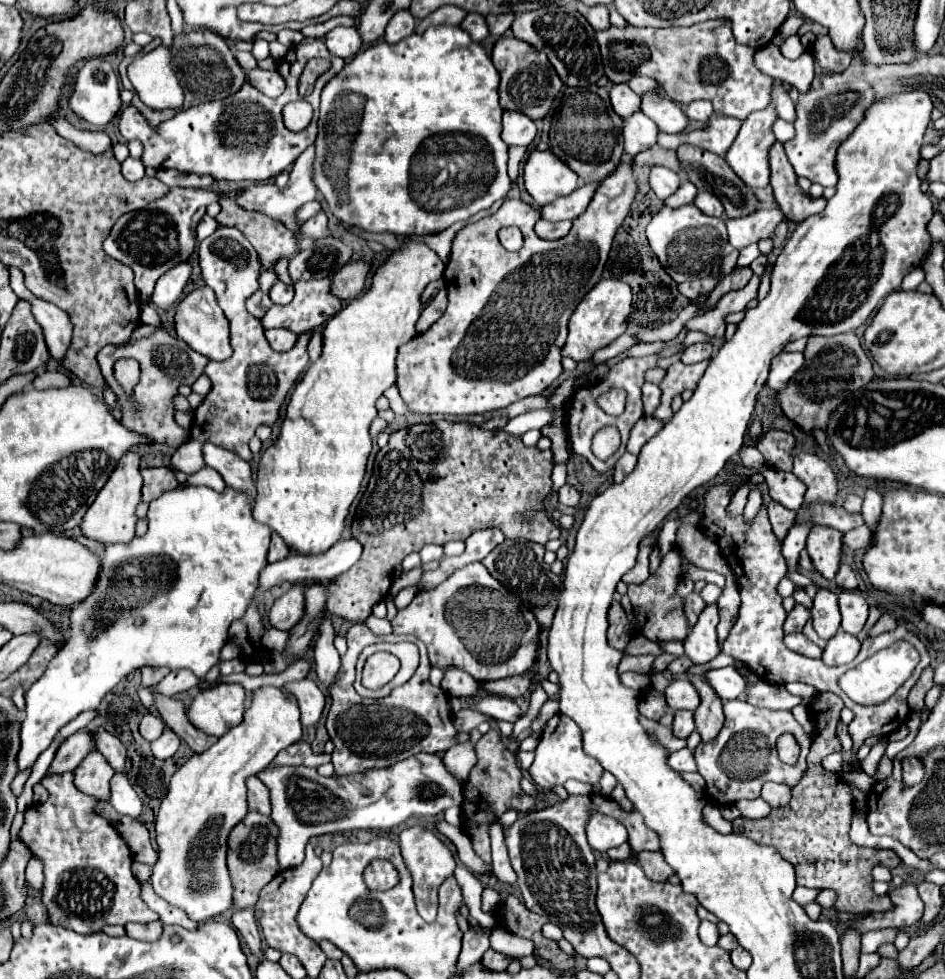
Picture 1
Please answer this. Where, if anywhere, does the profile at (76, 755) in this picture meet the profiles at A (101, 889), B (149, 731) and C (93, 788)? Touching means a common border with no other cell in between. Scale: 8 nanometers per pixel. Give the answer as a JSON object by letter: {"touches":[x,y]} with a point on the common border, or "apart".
{"A":{"touches":[60,773]},"B":"apart","C":{"touches":[83,759]}}

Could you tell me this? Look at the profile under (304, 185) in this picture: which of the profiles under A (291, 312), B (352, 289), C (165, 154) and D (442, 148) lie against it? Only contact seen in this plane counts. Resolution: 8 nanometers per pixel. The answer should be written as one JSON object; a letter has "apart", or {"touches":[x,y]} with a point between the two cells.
{"A":"apart","B":"apart","C":{"touches":[300,154]},"D":{"touches":[313,172]}}

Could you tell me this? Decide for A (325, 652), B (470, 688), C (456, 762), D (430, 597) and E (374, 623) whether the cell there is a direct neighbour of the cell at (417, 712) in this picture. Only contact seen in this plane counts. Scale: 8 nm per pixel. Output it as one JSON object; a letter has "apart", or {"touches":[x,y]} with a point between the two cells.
{"A":{"touches":[337,673]},"B":{"touches":[445,691]},"C":{"touches":[451,747]},"D":{"touches":[427,654]},"E":{"touches":[371,629]}}

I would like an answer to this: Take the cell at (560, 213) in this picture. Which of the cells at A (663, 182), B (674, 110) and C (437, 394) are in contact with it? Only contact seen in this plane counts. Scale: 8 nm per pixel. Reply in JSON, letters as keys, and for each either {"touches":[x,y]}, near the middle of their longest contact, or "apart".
{"A":"apart","B":"apart","C":{"touches":[589,203]}}

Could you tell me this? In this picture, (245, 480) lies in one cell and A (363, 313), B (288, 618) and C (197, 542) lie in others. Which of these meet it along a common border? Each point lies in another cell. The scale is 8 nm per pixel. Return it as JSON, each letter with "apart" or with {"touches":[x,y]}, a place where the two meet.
{"A":{"touches":[255,490]},"B":"apart","C":{"touches":[241,490]}}

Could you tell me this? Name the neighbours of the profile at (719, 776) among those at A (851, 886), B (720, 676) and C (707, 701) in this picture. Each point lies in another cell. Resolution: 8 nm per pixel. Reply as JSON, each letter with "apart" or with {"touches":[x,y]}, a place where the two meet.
{"A":{"touches":[806,765]},"B":{"touches":[731,699]},"C":{"touches":[721,727]}}

